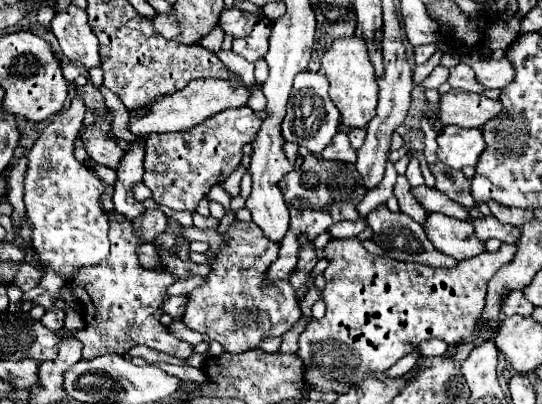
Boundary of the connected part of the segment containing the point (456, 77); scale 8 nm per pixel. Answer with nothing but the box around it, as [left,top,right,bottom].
[448,64,484,94]

